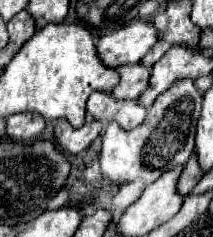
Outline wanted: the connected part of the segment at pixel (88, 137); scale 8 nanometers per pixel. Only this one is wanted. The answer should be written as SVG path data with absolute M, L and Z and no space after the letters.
M89 118L81 128L73 128L67 120L57 120L55 142L69 154L79 154L101 134L101 122Z

